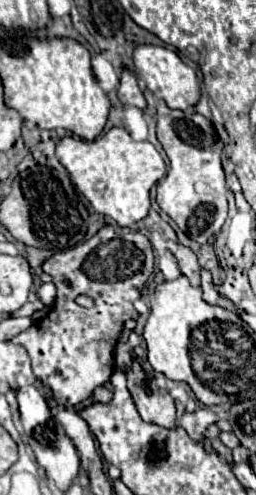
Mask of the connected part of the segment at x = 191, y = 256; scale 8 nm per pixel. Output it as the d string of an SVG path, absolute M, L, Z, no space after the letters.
M179 245L177 251L175 251L175 257L177 257L177 261L179 261L181 273L191 281L193 287L199 287L199 283L201 283L201 281L199 281L199 271L201 271L201 267L199 267L199 263L197 263L195 253L193 253L189 247Z

